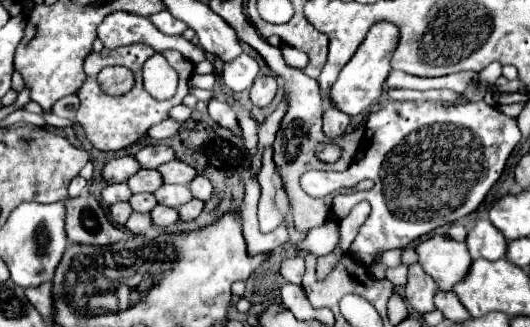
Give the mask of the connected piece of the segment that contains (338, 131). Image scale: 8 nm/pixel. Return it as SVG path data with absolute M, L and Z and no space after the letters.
M327 108L323 114L323 132L329 140L335 140L347 132L351 118L335 108Z

